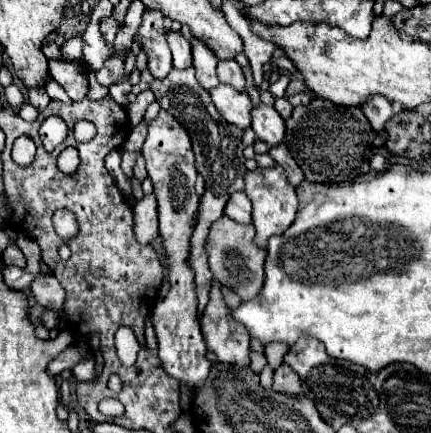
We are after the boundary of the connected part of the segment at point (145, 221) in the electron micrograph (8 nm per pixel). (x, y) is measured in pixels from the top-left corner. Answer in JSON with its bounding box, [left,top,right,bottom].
[133,195,159,245]

